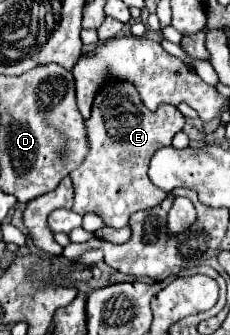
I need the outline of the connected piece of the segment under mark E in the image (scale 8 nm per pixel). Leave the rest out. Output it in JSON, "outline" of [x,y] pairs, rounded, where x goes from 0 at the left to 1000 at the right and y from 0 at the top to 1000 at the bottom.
{"outline":[[[483,248],[474,260],[457,260],[457,272],[422,284],[396,325],[396,349],[378,355],[378,403],[387,403],[396,451],[370,487],[309,516],[309,534],[326,552],[317,630],[343,642],[413,636],[448,654],[465,678],[517,684],[517,678],[561,672],[561,648],[587,630],[648,624],[700,606],[717,594],[717,576],[691,558],[665,558],[665,546],[648,540],[648,522],[639,522],[648,481],[683,445],[743,433],[743,415],[761,409],[761,397],[796,385],[796,373],[804,373],[804,349],[778,337],[761,313],[700,313],[683,331],[648,331],[613,307],[596,266],[570,248]]]}

